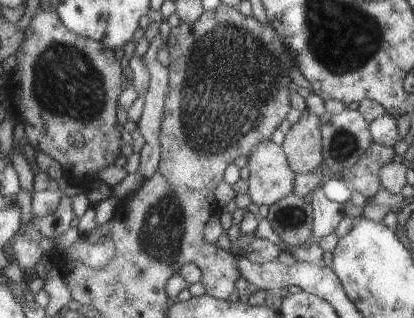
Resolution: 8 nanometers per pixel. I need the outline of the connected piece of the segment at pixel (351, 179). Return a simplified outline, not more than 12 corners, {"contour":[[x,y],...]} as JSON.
{"contour":[[374,142],[342,179],[368,200],[383,188],[393,147]]}

